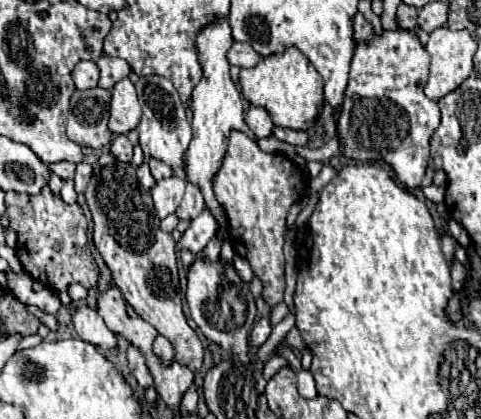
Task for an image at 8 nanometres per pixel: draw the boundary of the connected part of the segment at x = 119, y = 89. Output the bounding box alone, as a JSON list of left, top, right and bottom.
[109,79,141,133]

